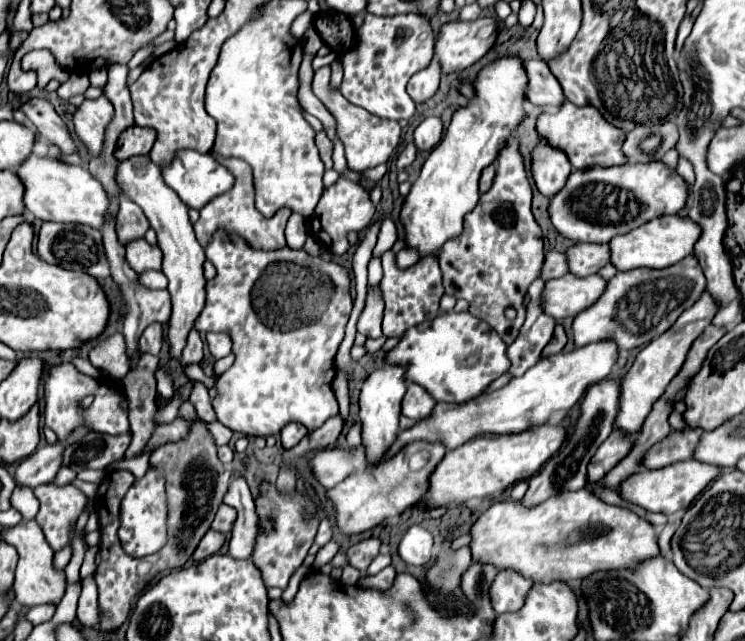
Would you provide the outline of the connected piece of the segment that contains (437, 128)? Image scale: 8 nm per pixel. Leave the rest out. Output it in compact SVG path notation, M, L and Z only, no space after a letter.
M427 117L417 129L415 129L415 147L417 151L431 151L443 135L443 123L439 117Z

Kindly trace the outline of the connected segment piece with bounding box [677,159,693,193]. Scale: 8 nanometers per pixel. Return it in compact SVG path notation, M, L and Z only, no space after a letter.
M679 159L677 173L683 177L683 181L687 185L687 193L689 193L691 187L693 187L693 167L689 167L689 163L685 163L685 159Z

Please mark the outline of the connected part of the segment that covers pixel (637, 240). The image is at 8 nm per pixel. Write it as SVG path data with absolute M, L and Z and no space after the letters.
M677 215L665 219L653 219L635 231L625 235L617 235L609 241L609 263L617 267L617 271L631 271L639 267L665 269L669 265L679 263L685 255L693 253L693 243L699 239L699 227L689 219L681 219Z

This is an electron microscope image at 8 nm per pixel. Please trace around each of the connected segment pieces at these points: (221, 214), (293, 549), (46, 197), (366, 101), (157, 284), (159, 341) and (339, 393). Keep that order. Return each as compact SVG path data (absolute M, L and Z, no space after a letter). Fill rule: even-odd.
M213 149L209 151L209 155L213 155L213 159L217 163L221 163L223 167L227 167L227 171L233 173L235 183L229 191L217 195L215 199L211 199L205 207L201 207L201 217L199 221L193 225L197 241L205 247L213 235L213 231L217 231L217 227L223 227L229 235L233 237L243 237L253 249L277 249L277 247L285 247L285 223L291 215L291 211L279 211L273 219L265 219L255 203L253 203L253 175L249 171L249 167L245 165L245 161L241 159L225 159L221 155L217 155Z
M269 483L261 485L261 495L257 497L257 513L265 515L269 519L273 519L273 531L265 533L259 529L257 535L257 543L255 543L255 551L251 561L257 565L257 569L263 573L263 581L267 587L281 587L285 589L291 575L301 567L303 559L307 557L309 547L313 545L313 537L317 531L317 517L315 517L315 507L311 503L311 499L305 495L301 495L299 491L293 495L279 495L277 489ZM305 513L311 513L313 519L305 521Z
M29 155L17 167L15 173L21 179L25 189L23 203L27 211L31 211L37 219L61 221L61 223L83 223L83 225L101 229L103 213L109 207L109 199L101 183L97 183L97 179L93 179L93 175L87 169L67 165L67 163L57 163L55 159L49 159L49 157Z
M367 13L365 23L357 31L357 47L343 55L345 77L341 83L341 93L355 105L367 109L373 115L385 119L410 119L416 105L407 93L407 81L417 71L425 69L433 59L435 33L429 19L415 13L377 17Z
M145 271L139 275L139 283L145 289L167 289L167 277L163 271Z
M151 323L151 325L143 331L143 335L139 337L137 351L139 351L139 355L143 355L143 353L159 355L161 345L163 345L163 325L161 325L161 323Z
M337 370L336 376L333 380L332 387L338 401L339 412L343 417L345 424L347 423L347 418L349 416L349 389L348 381L345 374L342 371Z

